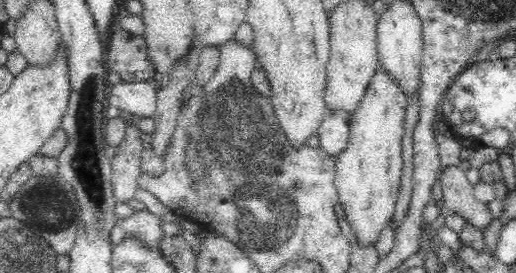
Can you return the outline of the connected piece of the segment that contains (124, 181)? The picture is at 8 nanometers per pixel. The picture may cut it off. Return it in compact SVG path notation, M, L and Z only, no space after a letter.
M127 123L125 139L116 147L111 165L113 196L115 204L127 204L136 197L141 171L142 149L146 145L139 137L139 129Z

